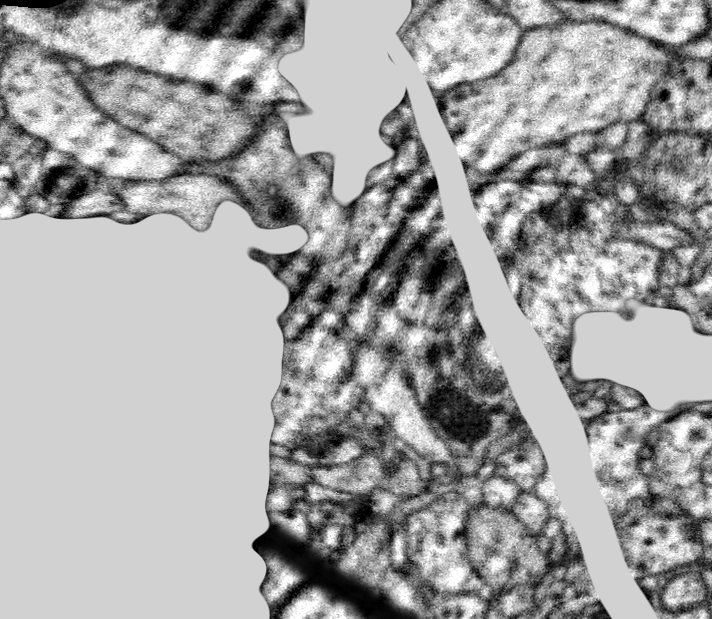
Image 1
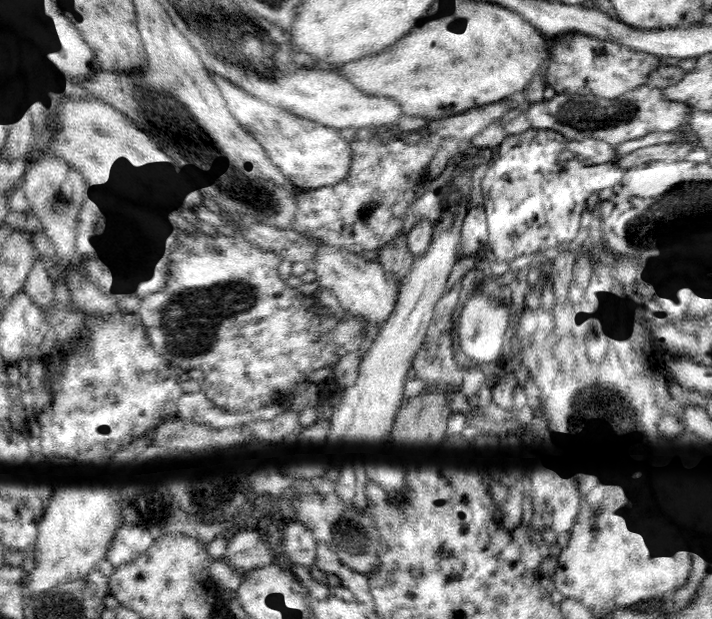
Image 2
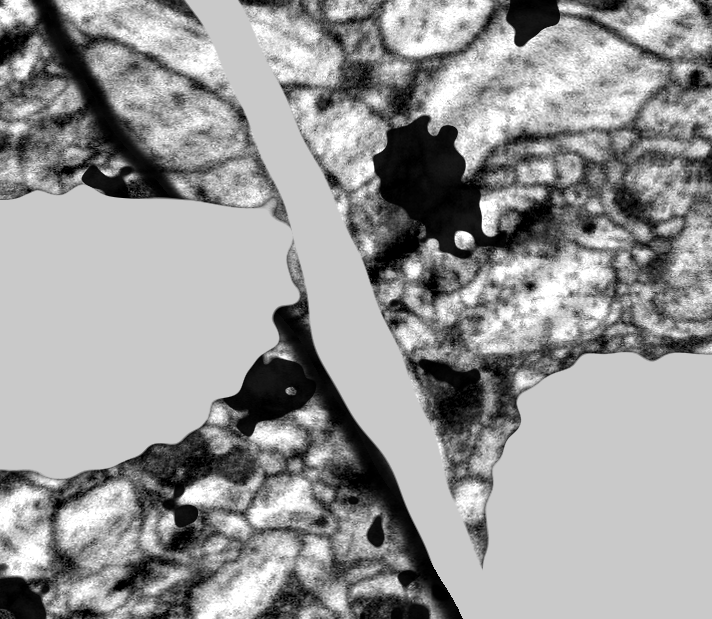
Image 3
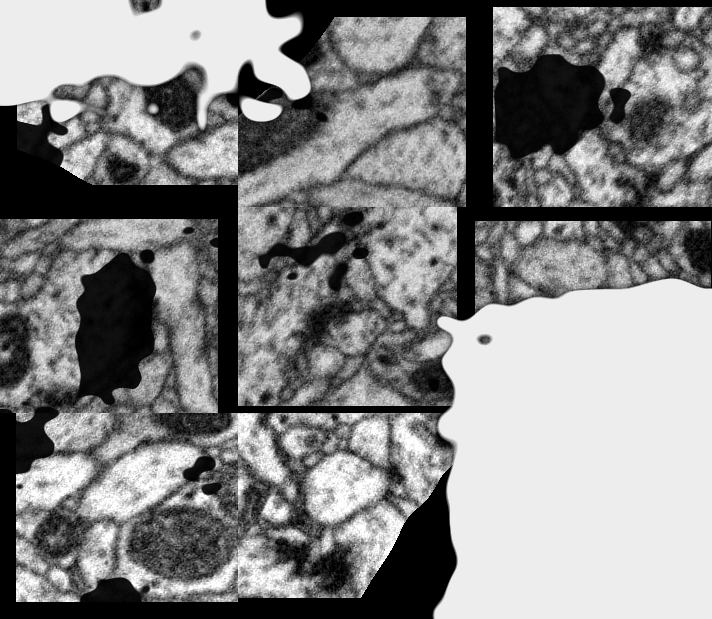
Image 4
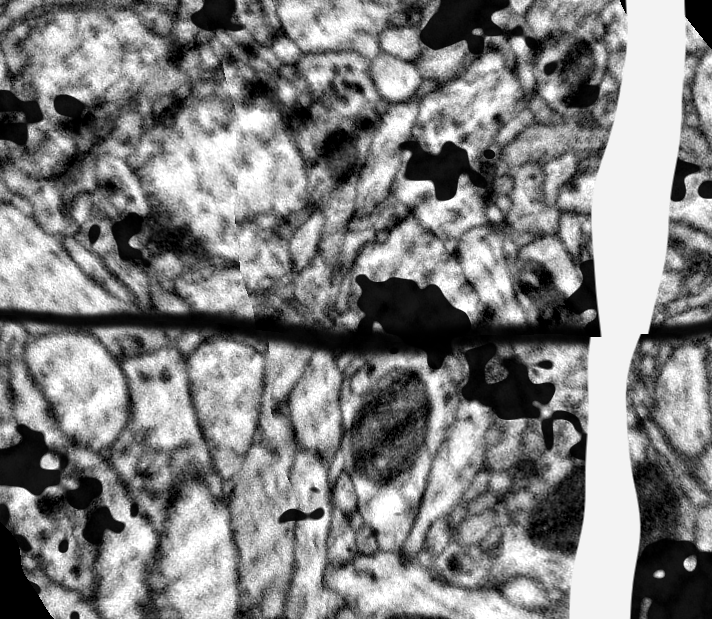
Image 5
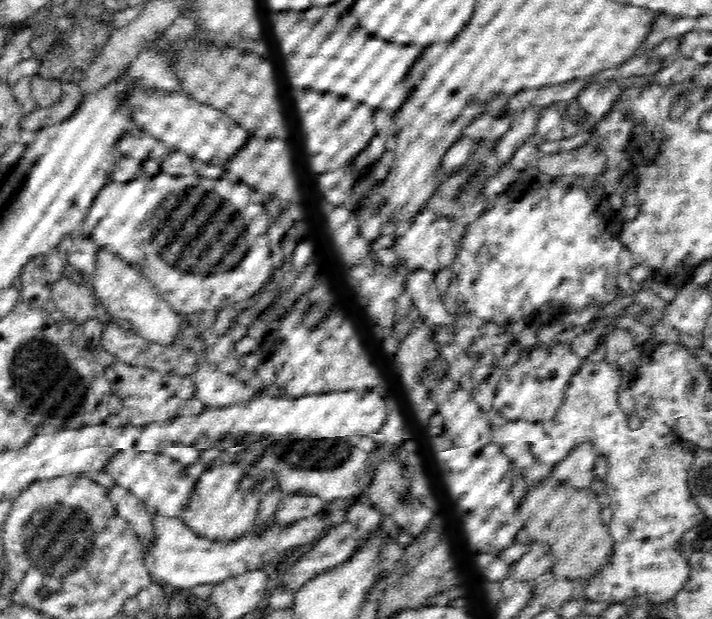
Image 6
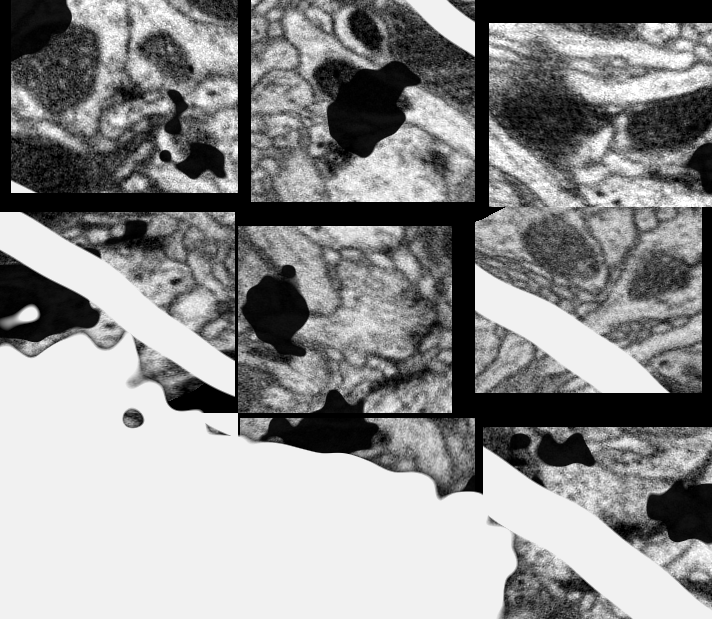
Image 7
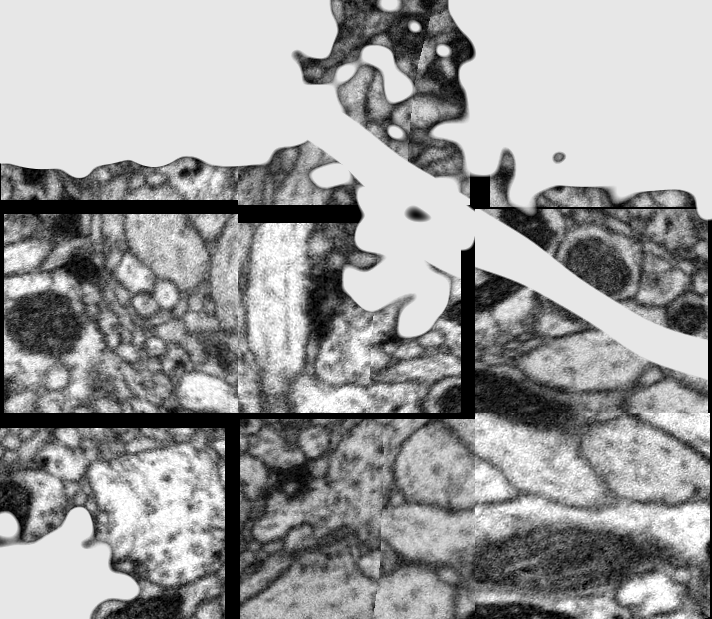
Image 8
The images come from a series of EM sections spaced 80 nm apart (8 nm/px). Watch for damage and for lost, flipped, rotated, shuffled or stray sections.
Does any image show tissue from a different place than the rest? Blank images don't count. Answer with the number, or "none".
7

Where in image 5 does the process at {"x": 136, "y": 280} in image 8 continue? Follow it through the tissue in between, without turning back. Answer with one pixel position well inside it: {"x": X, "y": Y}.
{"x": 403, "y": 42}

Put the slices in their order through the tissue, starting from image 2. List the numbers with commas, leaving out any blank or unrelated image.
2, 8, 4, 1, 3, 5, 6

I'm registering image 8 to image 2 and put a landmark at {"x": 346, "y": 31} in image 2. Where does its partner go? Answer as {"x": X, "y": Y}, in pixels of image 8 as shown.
{"x": 413, "y": 603}

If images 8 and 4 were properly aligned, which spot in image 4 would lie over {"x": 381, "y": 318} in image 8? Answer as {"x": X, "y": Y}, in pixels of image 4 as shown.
{"x": 69, "y": 286}

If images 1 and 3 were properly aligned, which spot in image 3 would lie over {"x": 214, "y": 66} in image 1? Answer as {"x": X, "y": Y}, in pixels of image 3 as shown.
{"x": 207, "y": 62}

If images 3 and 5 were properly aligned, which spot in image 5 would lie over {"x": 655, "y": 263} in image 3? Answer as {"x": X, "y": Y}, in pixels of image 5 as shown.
{"x": 103, "y": 103}

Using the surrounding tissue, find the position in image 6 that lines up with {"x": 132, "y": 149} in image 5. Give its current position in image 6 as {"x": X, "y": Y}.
{"x": 608, "y": 186}

